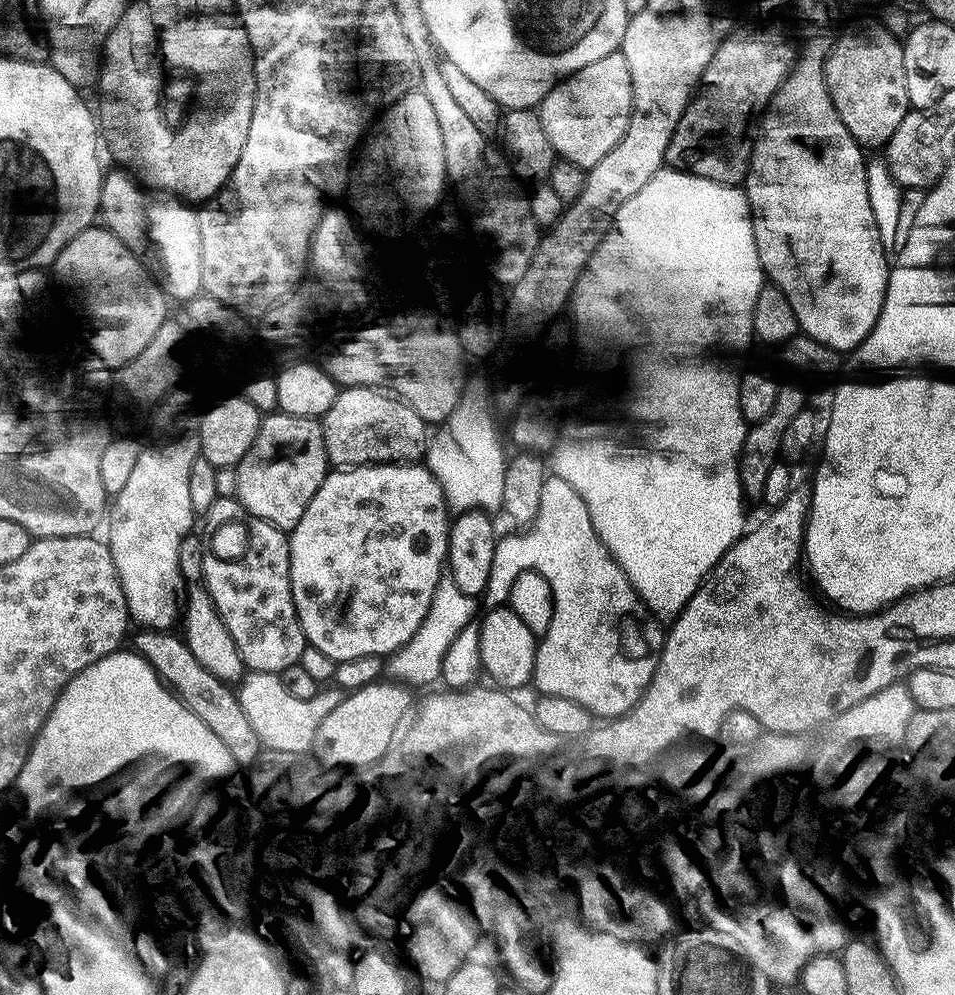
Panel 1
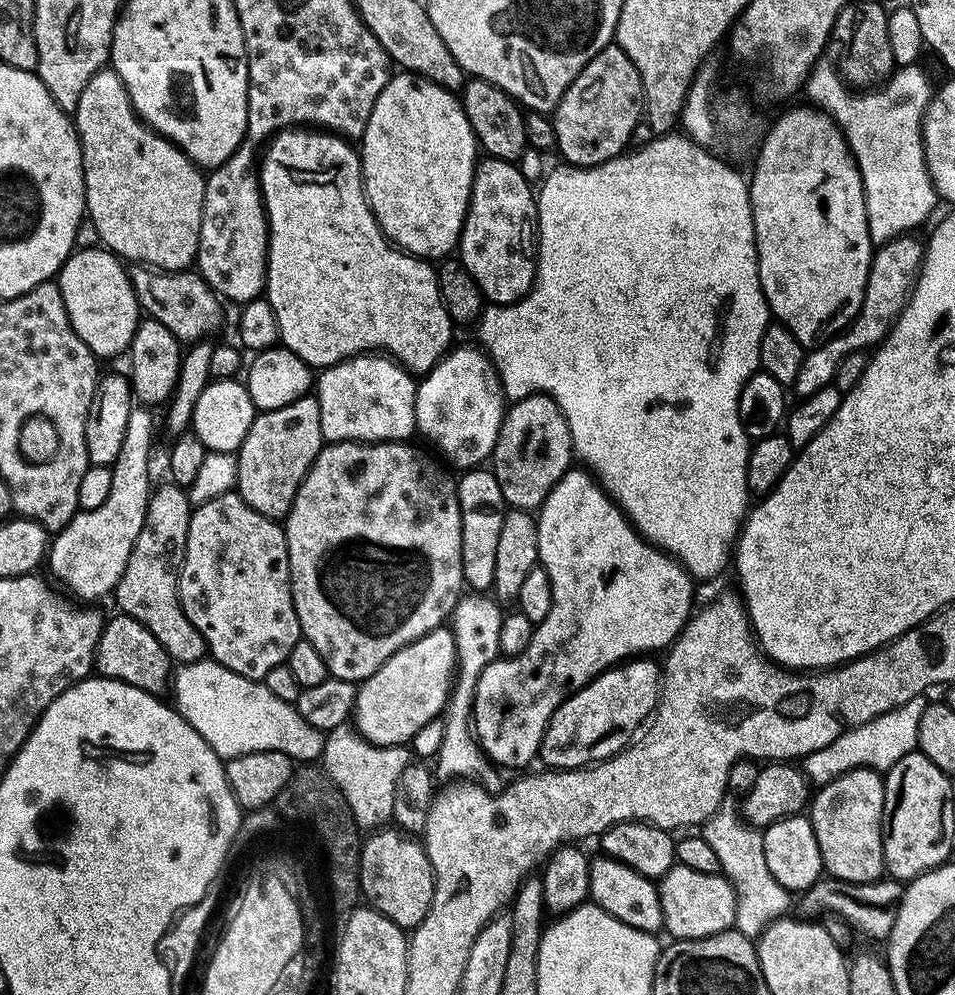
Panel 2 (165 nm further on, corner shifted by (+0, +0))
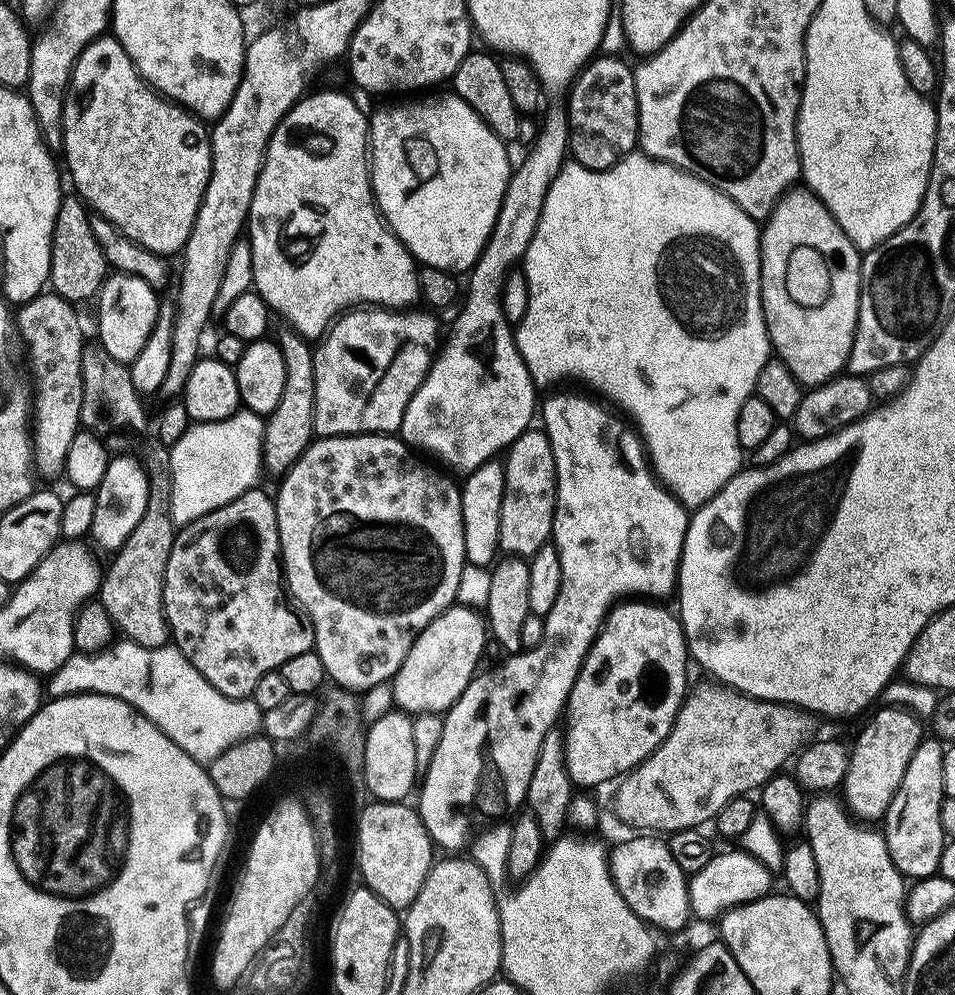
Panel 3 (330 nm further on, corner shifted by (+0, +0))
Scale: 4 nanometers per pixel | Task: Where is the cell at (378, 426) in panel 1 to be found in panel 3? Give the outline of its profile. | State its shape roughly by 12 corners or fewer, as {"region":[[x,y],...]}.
{"region":[[349,310],[315,349],[316,434],[399,433],[442,340]]}

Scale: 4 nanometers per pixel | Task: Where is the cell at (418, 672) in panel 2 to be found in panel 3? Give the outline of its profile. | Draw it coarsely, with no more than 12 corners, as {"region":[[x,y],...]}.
{"region":[[453,606],[414,642],[395,707],[447,714],[475,680],[489,625]]}

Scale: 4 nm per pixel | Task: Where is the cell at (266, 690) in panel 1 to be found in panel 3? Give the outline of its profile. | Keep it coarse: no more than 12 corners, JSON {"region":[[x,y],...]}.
{"region":[[175,646],[72,655],[52,700],[109,696],[211,766],[261,731]]}

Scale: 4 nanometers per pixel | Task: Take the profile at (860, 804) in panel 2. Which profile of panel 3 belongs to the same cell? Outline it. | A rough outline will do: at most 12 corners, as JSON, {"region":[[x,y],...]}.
{"region":[[907,707],[882,709],[850,748],[842,800],[883,821],[926,739]]}

